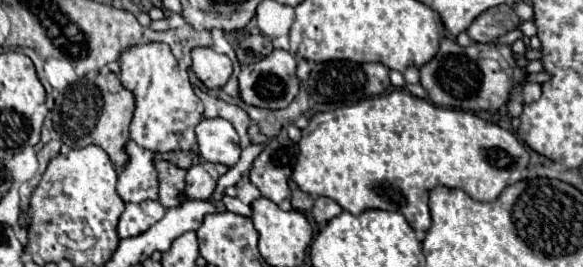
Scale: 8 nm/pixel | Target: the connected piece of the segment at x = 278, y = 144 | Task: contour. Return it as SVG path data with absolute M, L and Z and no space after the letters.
M286 135L274 137L268 147L254 159L248 179L254 183L262 197L274 201L280 209L290 211L292 199L288 189L288 175L296 165L298 145L292 143Z

